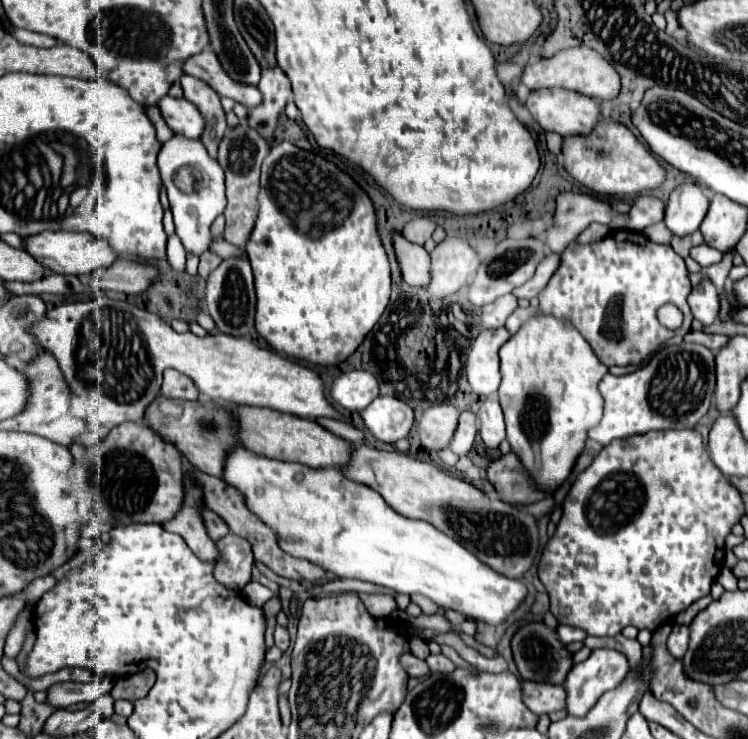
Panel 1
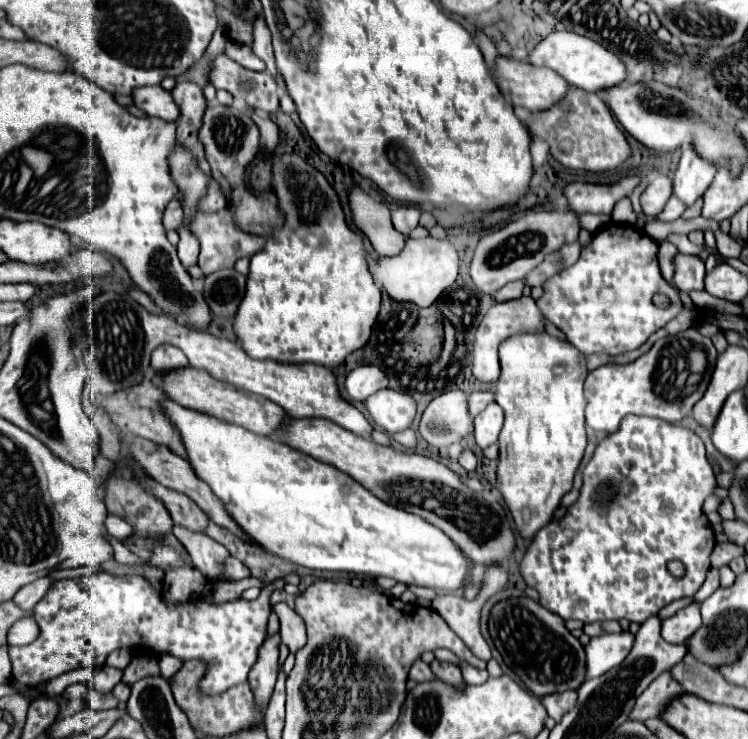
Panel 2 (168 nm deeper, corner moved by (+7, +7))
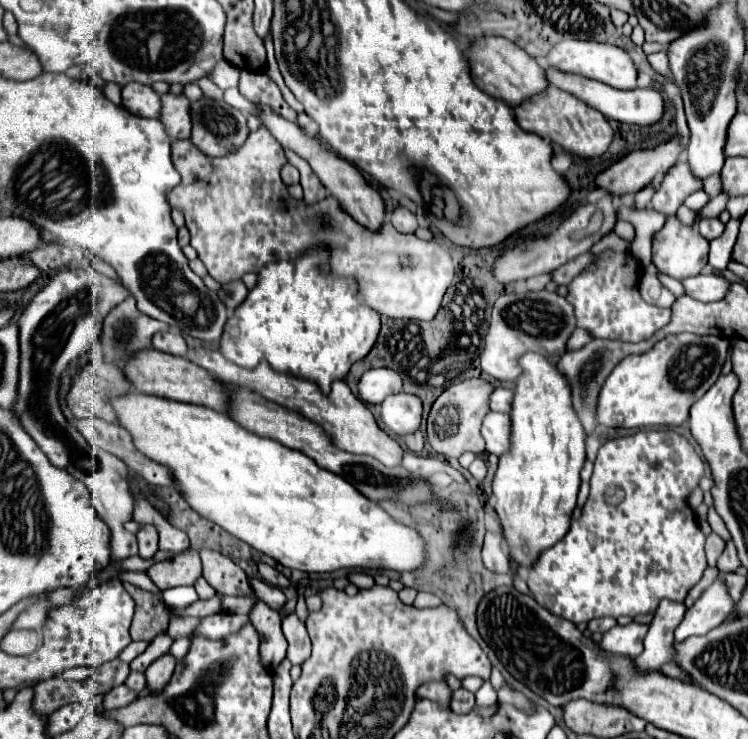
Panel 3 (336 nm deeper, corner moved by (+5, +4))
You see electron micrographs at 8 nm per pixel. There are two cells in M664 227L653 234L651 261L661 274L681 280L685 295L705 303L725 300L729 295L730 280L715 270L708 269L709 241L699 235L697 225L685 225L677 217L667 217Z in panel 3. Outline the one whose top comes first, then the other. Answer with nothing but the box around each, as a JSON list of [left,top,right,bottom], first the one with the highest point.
[[651,217,709,280],[681,269,732,303]]

